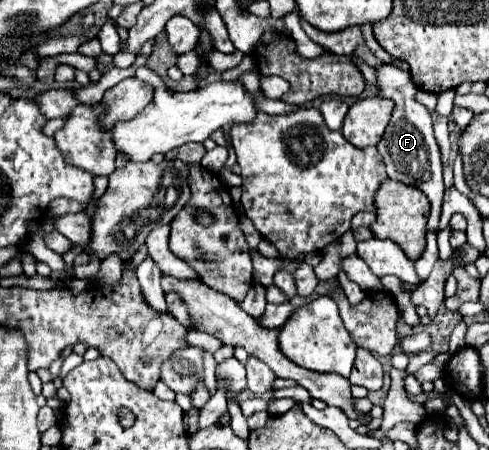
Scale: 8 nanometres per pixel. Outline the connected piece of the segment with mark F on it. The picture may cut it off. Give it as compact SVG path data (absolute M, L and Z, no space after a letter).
M382 63L380 67L376 67L376 79L378 79L378 89L380 89L382 97L390 97L394 101L392 119L390 119L380 143L376 145L386 163L386 173L394 181L420 189L430 199L432 219L428 219L426 229L438 233L440 215L442 215L442 199L444 199L444 183L442 183L440 149L438 149L438 143L434 139L434 131L432 131L432 115L422 103L416 101L418 89L408 71Z

